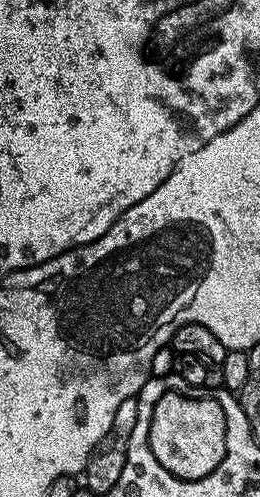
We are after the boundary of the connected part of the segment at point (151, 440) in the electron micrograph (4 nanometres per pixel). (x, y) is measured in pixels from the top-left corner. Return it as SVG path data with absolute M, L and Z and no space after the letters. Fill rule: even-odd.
M172 384L166 386L152 404L146 428L146 448L152 458L160 458L162 464L176 474L196 478L220 460L224 448L230 448L228 436L240 436L240 432L232 432L232 428L240 426L230 426L228 422L224 400L218 398L218 386L184 390Z

